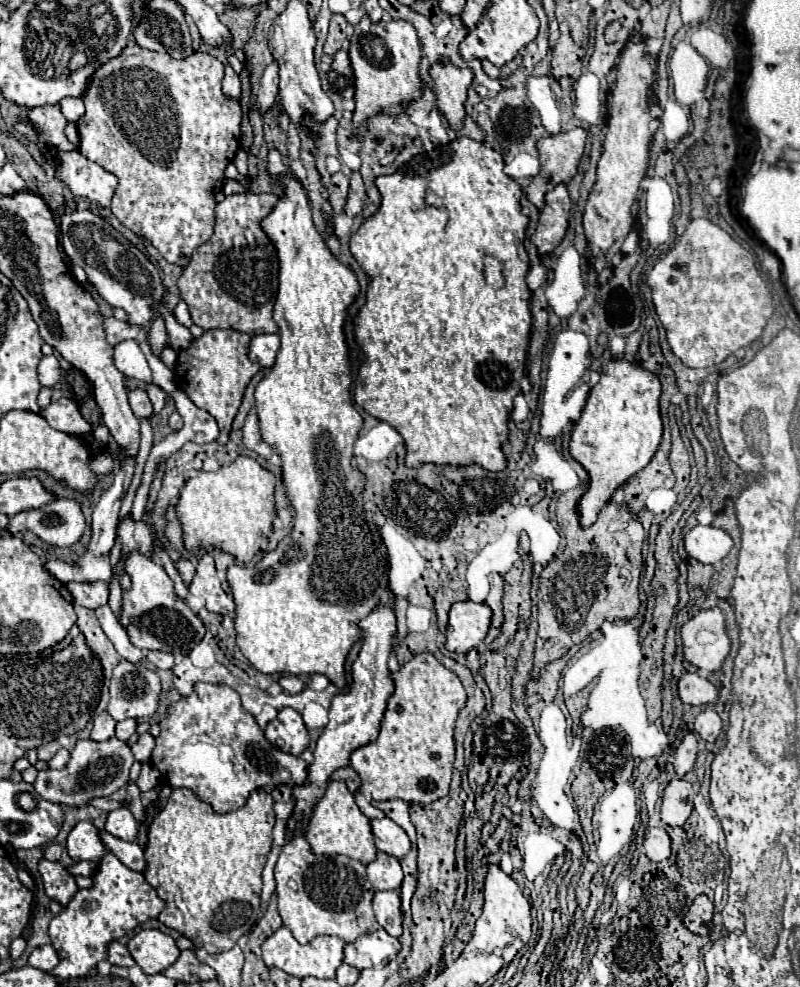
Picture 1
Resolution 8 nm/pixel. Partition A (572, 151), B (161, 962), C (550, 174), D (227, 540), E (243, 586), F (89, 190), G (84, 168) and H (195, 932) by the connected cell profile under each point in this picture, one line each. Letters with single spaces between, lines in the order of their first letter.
A C
B
D
E
F G
H

